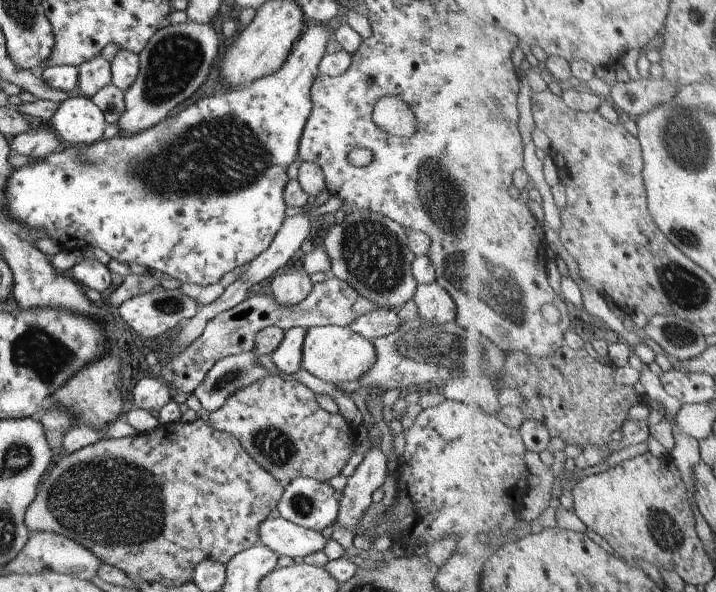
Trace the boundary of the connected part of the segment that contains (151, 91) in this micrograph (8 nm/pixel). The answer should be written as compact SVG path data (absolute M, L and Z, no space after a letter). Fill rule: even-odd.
M188 19L183 24L159 28L139 52L139 72L135 82L123 92L124 110L117 120L118 132L133 136L166 118L177 104L187 100L205 80L217 58L218 36L209 24Z

